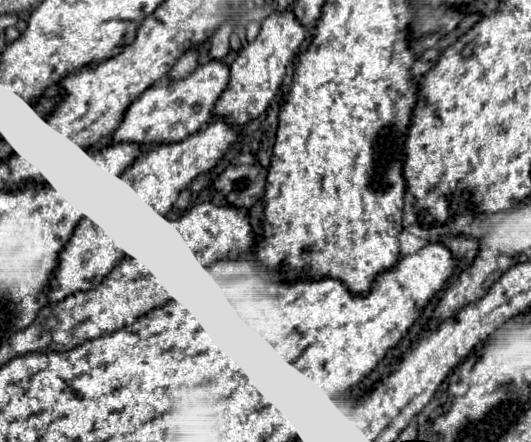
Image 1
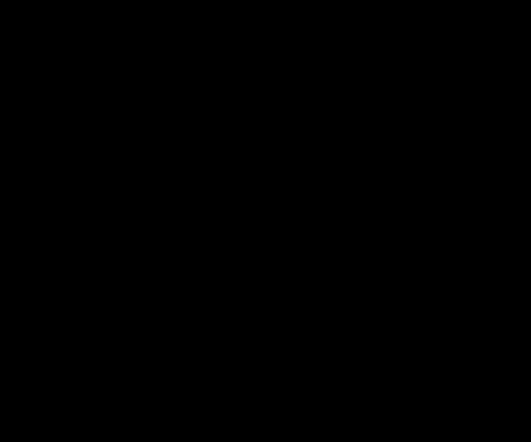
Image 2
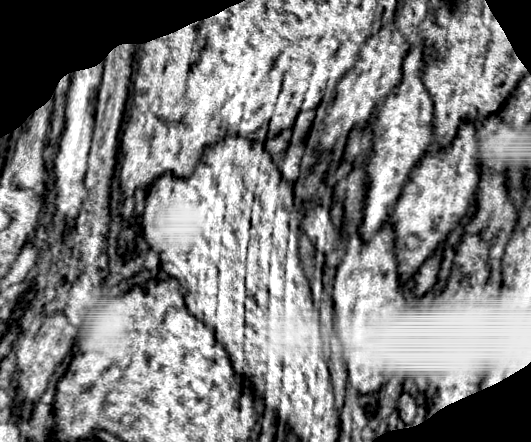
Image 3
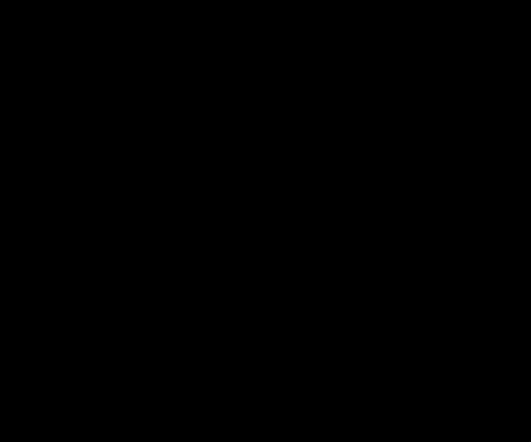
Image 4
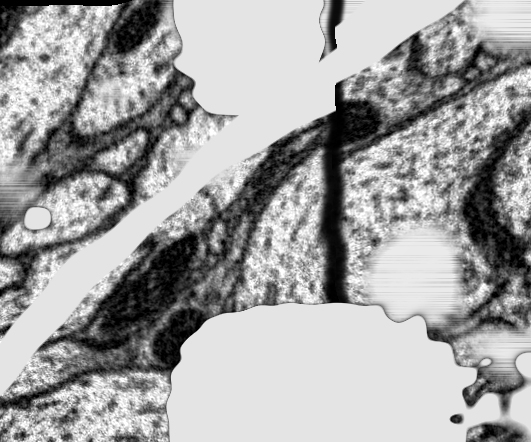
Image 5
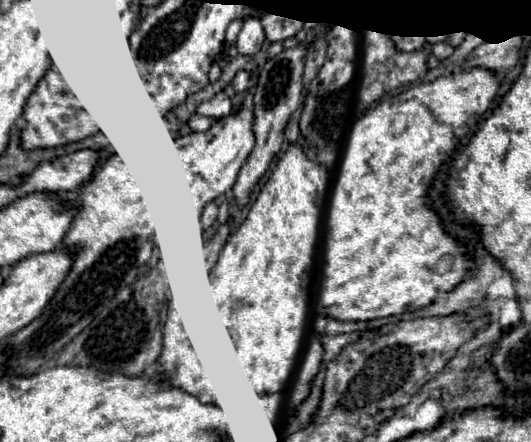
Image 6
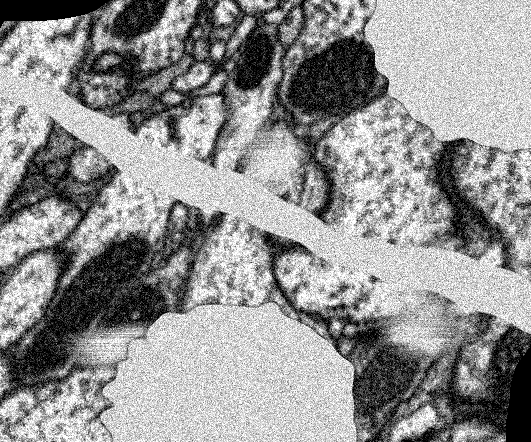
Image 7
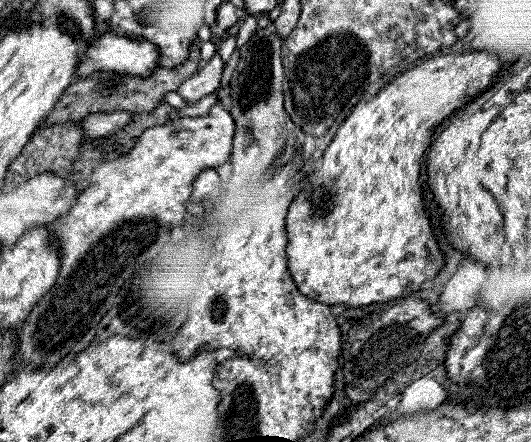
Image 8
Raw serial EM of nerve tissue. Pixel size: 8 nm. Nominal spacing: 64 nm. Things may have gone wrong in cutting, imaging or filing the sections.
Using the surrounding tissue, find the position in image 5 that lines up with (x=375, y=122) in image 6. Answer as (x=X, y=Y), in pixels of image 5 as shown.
(x=406, y=135)

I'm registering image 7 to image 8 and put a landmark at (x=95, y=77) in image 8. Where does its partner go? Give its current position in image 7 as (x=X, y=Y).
(x=87, y=87)

